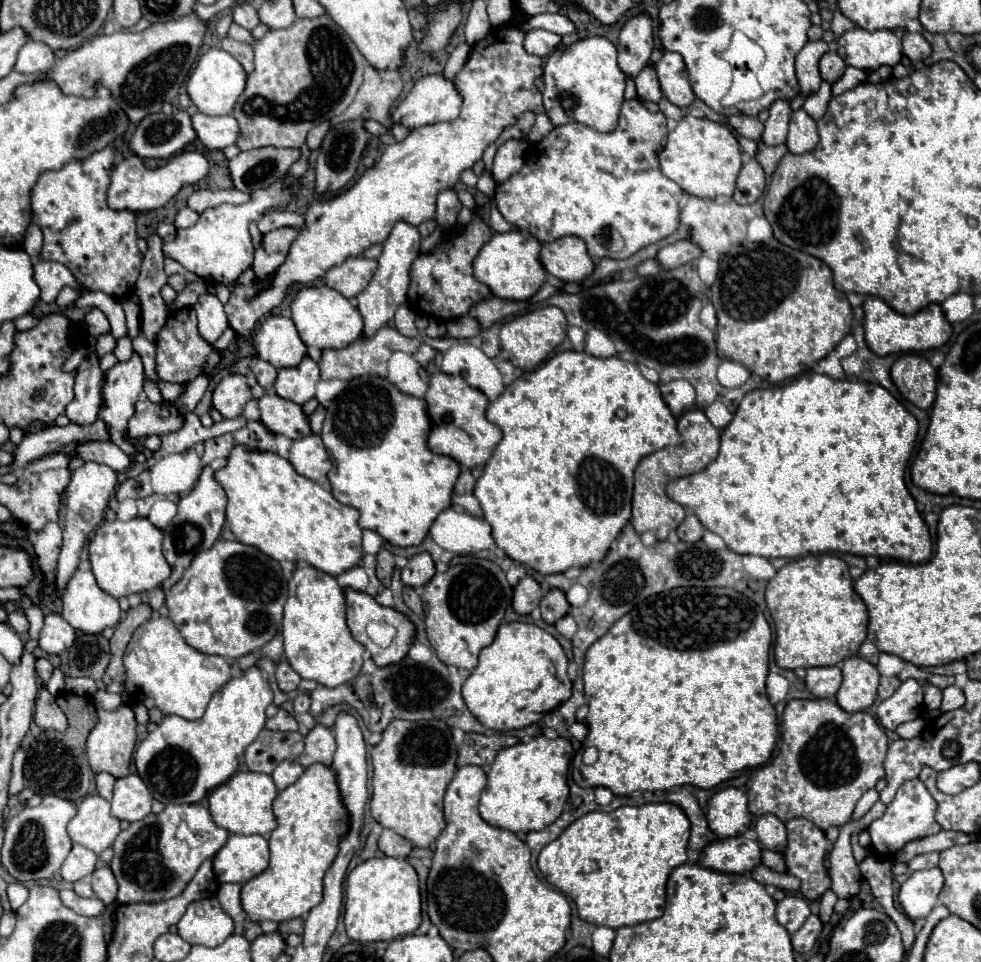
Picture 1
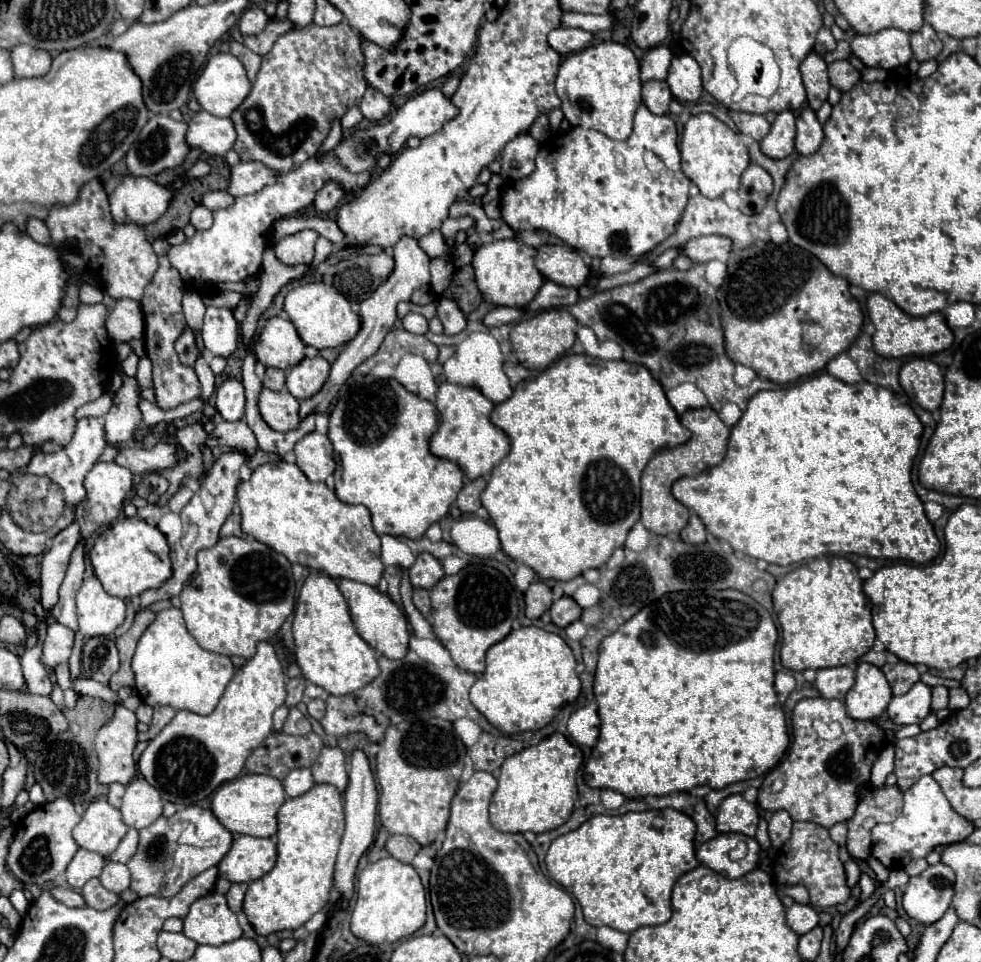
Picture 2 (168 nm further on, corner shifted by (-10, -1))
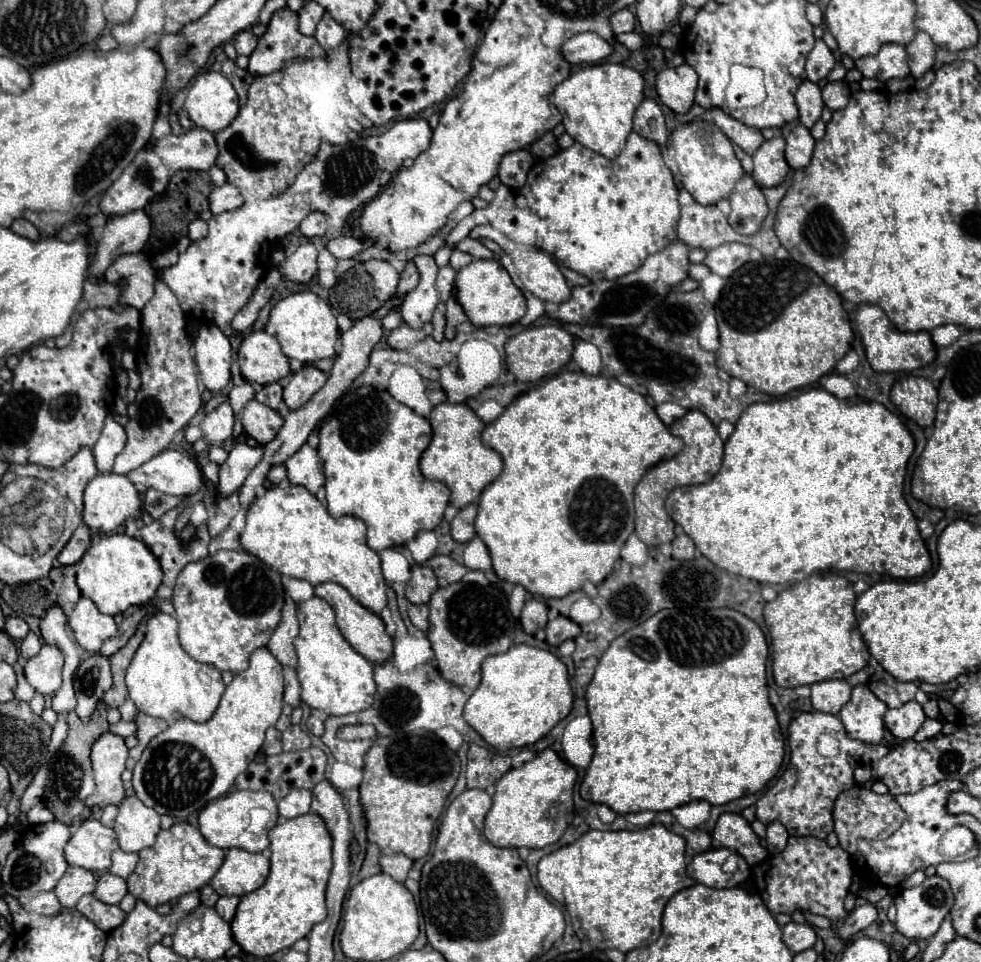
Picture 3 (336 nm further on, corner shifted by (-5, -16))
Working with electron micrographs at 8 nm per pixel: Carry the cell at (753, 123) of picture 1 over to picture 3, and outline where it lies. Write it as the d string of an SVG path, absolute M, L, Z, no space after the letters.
M712 108L710 112L712 112L712 118L714 118L716 126L720 126L722 132L724 132L734 144L738 144L746 154L754 154L754 152L760 148L760 144L764 142L760 130L742 124L740 120L728 116L728 114L726 114L724 110L720 110L720 108Z

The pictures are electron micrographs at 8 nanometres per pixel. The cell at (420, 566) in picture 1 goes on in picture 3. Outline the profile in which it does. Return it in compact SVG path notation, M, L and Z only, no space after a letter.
M414 566L412 578L406 584L406 598L412 604L428 604L436 588L438 588L436 574L428 566Z

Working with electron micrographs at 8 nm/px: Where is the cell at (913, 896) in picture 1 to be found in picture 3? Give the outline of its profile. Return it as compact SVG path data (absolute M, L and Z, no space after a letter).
M932 876L932 878L926 878L920 886L902 890L894 898L894 904L896 904L896 910L898 910L898 914L896 914L898 932L904 934L906 938L924 940L924 938L930 938L930 936L936 934L936 930L940 928L942 920L946 918L946 914L950 912L950 908L954 904L954 896L952 896L950 884L944 878Z

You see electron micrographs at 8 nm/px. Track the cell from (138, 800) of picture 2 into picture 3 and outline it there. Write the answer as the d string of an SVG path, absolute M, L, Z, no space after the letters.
M136 796L124 798L118 806L114 832L124 852L140 852L156 842L156 834L160 832L160 816Z

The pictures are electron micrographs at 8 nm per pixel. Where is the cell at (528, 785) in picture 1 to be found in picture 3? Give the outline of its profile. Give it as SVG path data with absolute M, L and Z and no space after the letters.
M546 748L534 760L512 768L496 782L496 794L486 814L484 835L500 848L544 848L560 840L568 826L568 814L574 811L573 790L578 774L570 764Z

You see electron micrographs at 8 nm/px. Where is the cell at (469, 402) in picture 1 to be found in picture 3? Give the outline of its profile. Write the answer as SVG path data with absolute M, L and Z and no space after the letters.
M442 402L434 406L430 424L434 430L430 446L424 450L420 458L420 470L426 478L438 480L450 488L450 504L456 508L464 508L472 502L478 502L480 492L498 478L502 472L502 458L492 448L484 446L480 436L484 430L484 422L466 406L466 404L450 404Z

